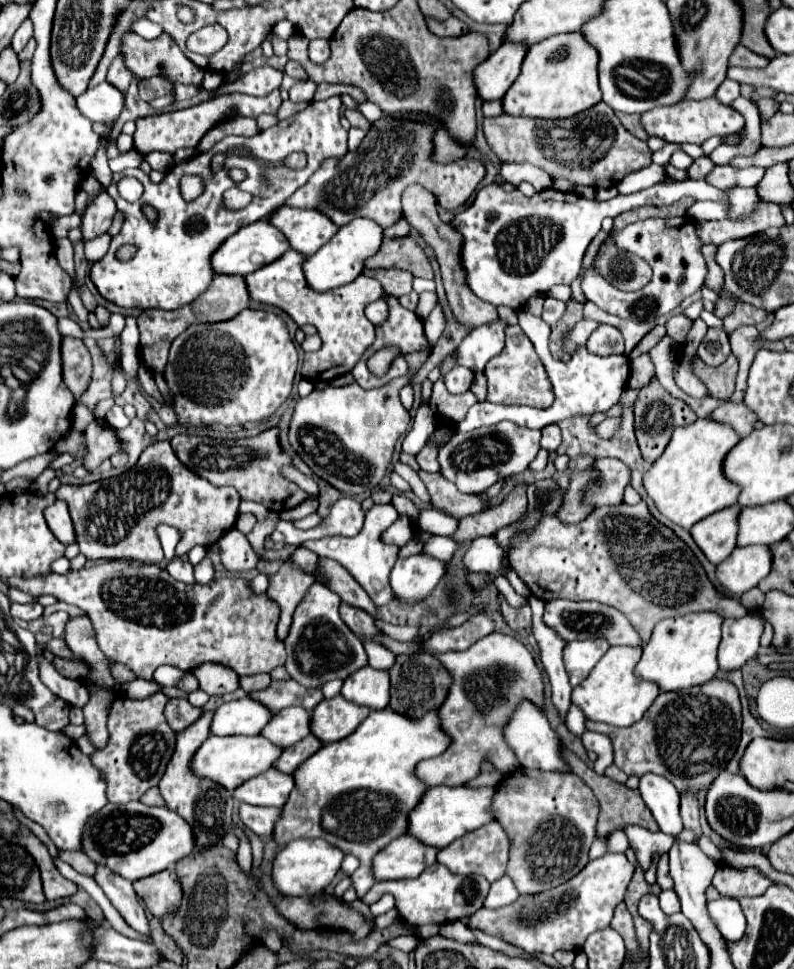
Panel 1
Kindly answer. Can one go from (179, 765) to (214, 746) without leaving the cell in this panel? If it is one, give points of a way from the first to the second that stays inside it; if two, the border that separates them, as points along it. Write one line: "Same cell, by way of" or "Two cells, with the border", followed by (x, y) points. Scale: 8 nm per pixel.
Two cells, with the border (210, 734), (209, 738), (197, 749), (197, 752), (194, 752), (193, 758), (190, 760), (190, 770), (194, 778), (206, 779), (223, 787)

